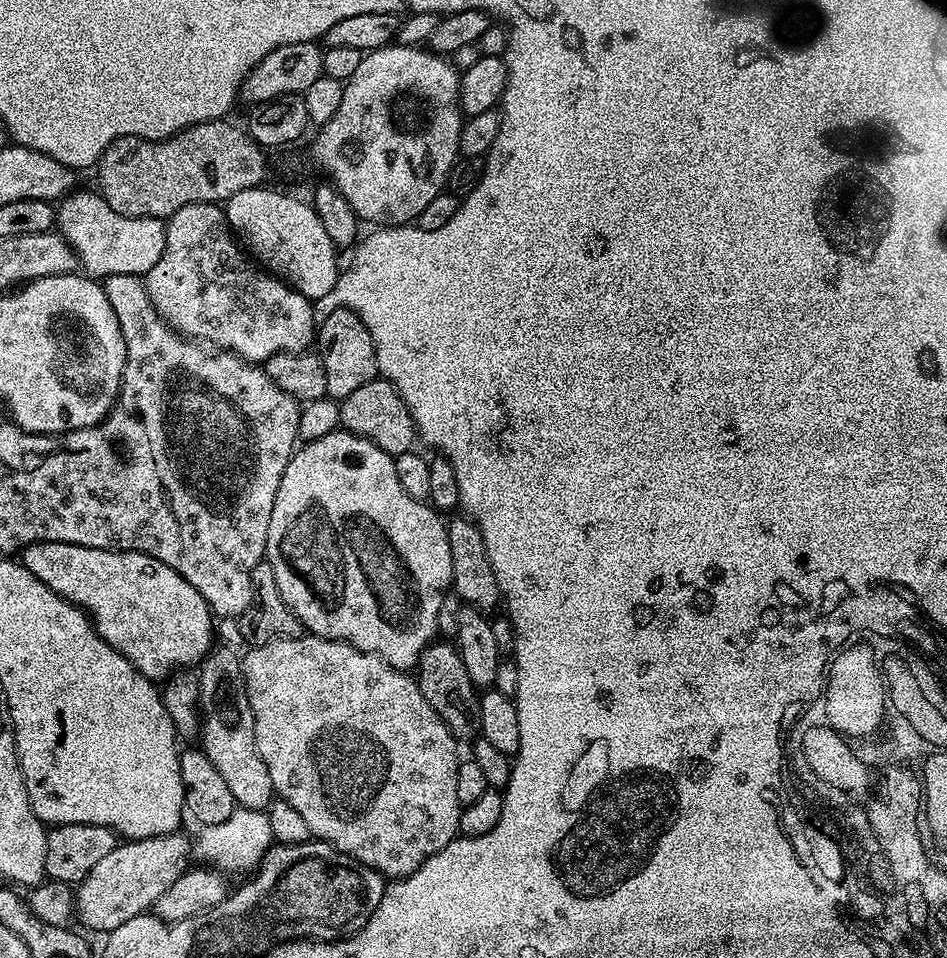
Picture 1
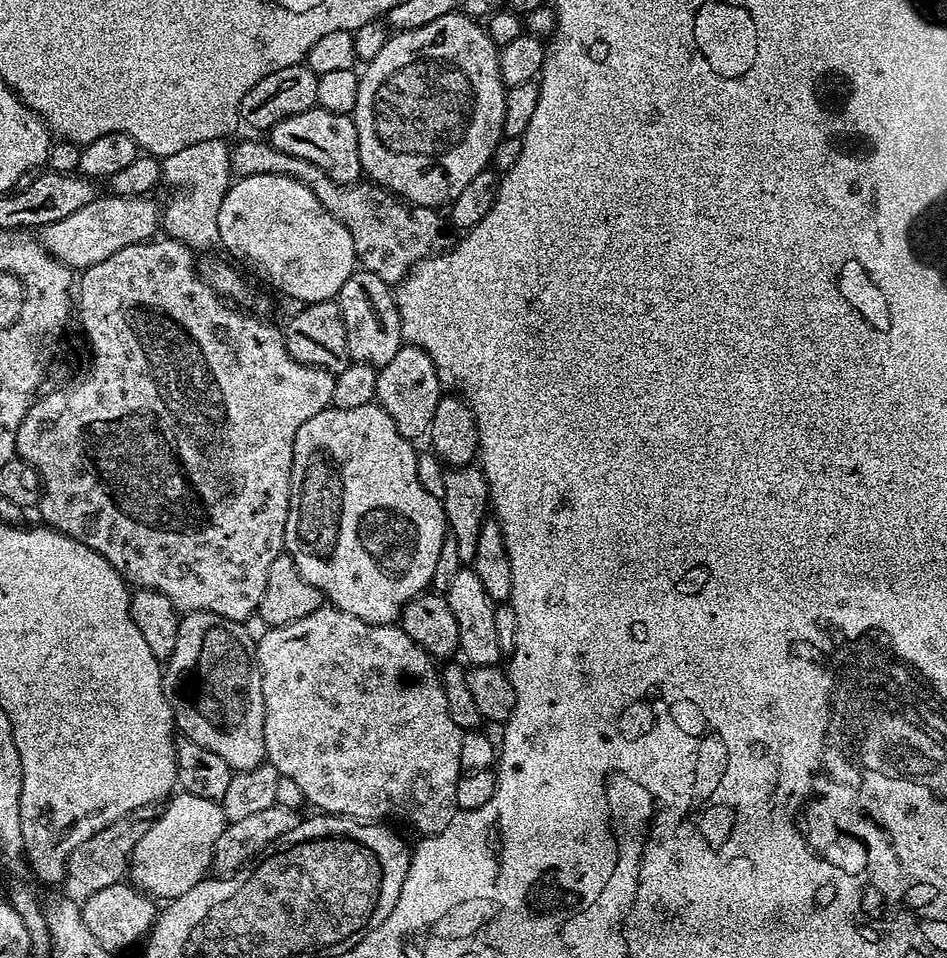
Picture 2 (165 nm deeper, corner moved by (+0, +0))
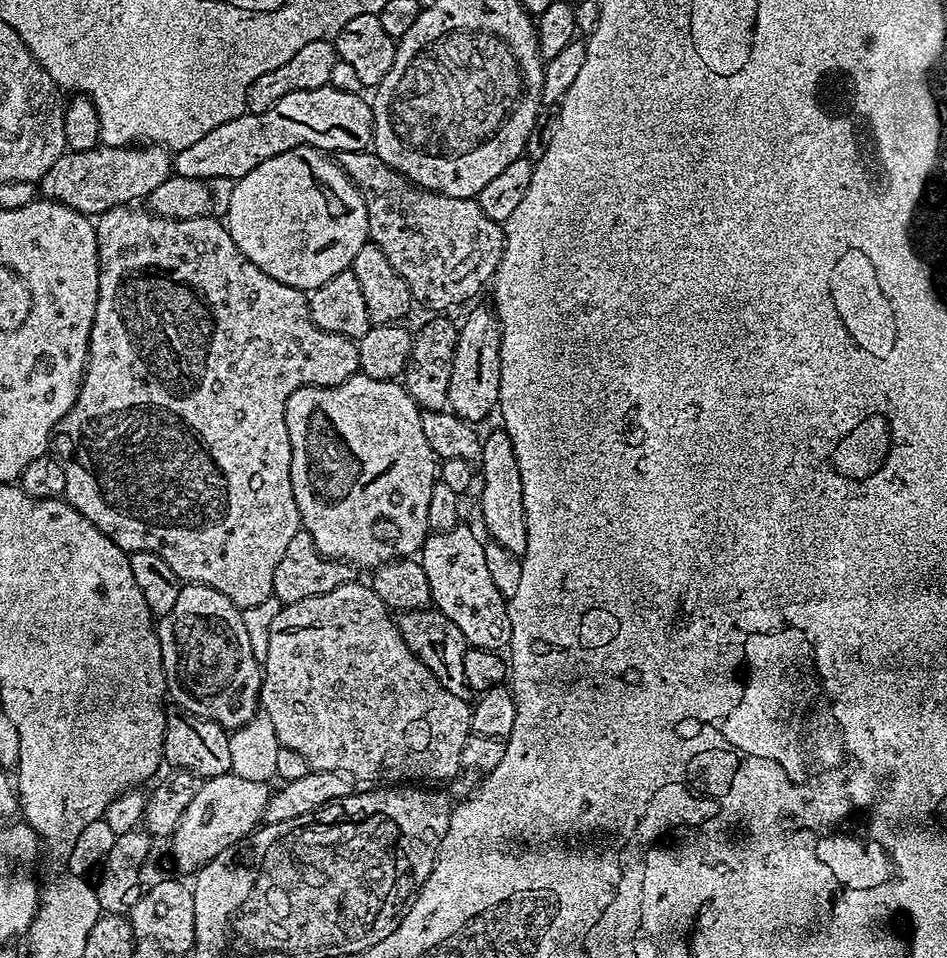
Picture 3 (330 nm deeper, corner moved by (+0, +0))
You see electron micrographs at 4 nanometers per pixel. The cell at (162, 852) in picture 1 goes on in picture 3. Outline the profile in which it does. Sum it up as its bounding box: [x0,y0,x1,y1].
[170,772,270,874]

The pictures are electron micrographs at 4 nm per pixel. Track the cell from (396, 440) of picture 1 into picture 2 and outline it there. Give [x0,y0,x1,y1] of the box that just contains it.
[375,343,442,442]

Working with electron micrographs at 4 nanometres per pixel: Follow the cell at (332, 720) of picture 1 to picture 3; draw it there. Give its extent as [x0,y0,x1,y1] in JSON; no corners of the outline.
[260,582,473,786]

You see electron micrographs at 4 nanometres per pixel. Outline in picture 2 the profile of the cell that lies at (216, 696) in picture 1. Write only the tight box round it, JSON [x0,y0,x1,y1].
[162,612,265,773]

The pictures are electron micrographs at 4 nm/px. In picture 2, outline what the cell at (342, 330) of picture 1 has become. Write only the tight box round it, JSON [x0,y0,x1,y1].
[338,270,402,370]

